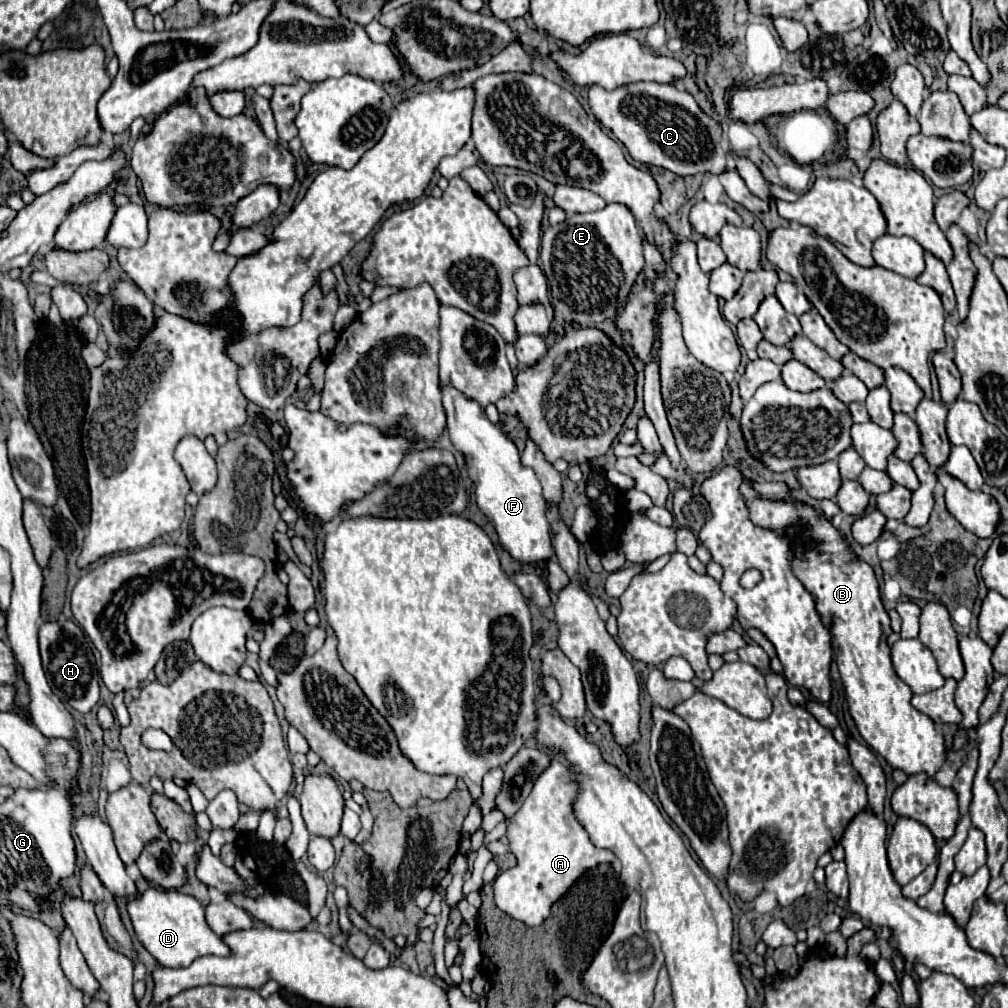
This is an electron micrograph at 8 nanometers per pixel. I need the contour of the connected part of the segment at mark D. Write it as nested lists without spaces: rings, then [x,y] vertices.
[[[149,887],[143,895],[127,903],[127,911],[141,943],[163,967],[189,967],[203,955],[229,955],[229,945],[225,945],[225,941],[221,941],[205,921],[205,907],[191,895]]]

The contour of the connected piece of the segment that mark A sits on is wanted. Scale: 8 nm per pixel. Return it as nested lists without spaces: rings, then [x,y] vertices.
[[[553,759],[549,769],[535,781],[531,795],[513,815],[513,823],[507,829],[509,849],[517,857],[517,865],[495,878],[495,905],[525,925],[541,925],[549,917],[551,905],[561,899],[585,871],[615,861],[613,853],[597,849],[589,841],[589,833],[585,833],[585,827],[577,821],[573,805],[579,793],[581,785],[573,781],[573,769]]]

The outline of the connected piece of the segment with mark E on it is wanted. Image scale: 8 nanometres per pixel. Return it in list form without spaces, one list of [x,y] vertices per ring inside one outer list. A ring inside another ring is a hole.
[[[609,203],[603,209],[591,213],[575,213],[569,215],[563,223],[547,227],[541,235],[539,257],[543,261],[543,273],[551,287],[551,297],[553,297],[551,303],[555,307],[557,331],[561,333],[567,323],[589,325],[615,317],[625,305],[627,295],[631,293],[633,283],[637,279],[637,273],[645,265],[641,249],[643,249],[643,241],[635,217],[629,211],[629,207],[621,203]]]

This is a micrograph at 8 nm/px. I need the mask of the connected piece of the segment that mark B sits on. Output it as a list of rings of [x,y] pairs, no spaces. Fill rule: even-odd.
[[[749,481],[741,485],[741,493],[747,499],[751,521],[761,527],[779,529],[799,521],[809,523],[803,539],[815,539],[821,543],[809,549],[805,559],[795,559],[793,571],[809,589],[809,593],[813,593],[823,623],[831,627],[831,643],[845,687],[849,713],[867,745],[891,767],[901,769],[907,775],[929,773],[929,777],[935,779],[935,773],[943,767],[947,757],[945,737],[941,731],[937,731],[935,723],[927,715],[919,713],[911,705],[913,693],[893,669],[891,651],[887,647],[887,637],[891,633],[889,615],[881,603],[873,569],[859,561],[851,547],[841,539],[841,533],[831,523],[819,519],[819,515],[809,505],[787,505],[761,499],[751,489]]]

